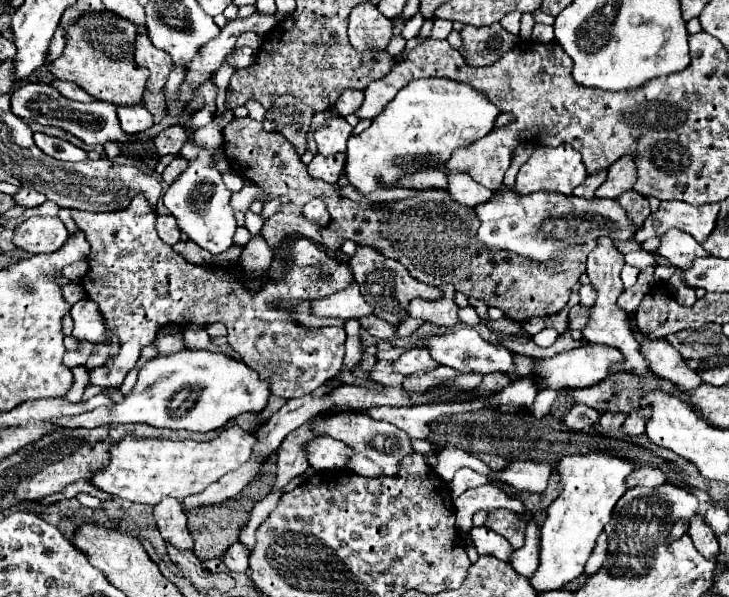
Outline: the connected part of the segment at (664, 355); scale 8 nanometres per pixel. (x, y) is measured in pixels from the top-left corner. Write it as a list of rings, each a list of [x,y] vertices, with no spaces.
[[[637,333],[637,339],[641,341],[641,351],[649,361],[651,371],[679,387],[679,393],[691,395],[691,391],[701,385],[701,377],[687,367],[683,357],[667,341],[647,339],[641,333]]]

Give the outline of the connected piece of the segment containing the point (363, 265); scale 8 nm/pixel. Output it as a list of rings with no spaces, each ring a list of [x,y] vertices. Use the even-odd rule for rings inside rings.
[[[357,247],[357,253],[351,257],[349,261],[351,271],[353,271],[353,279],[357,281],[363,299],[373,307],[373,315],[391,323],[391,325],[399,325],[407,319],[409,315],[409,303],[413,299],[427,299],[427,301],[437,301],[443,299],[443,291],[439,287],[429,287],[425,283],[419,283],[417,279],[413,279],[405,267],[401,263],[397,263],[395,259],[385,259],[383,255],[379,255],[377,251],[373,251],[371,247]]]

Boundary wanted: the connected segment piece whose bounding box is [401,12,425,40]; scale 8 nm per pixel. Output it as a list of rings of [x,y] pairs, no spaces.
[[[417,12],[413,18],[411,18],[404,26],[401,35],[405,40],[412,39],[419,34],[419,31],[424,23],[425,19],[421,13]]]

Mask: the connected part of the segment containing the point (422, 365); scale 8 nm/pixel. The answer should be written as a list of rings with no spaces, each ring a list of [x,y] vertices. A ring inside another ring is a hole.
[[[415,347],[415,349],[405,351],[393,365],[395,365],[395,371],[403,373],[403,375],[413,375],[419,371],[431,371],[431,369],[439,367],[439,363],[431,359],[431,355],[425,347]]]

